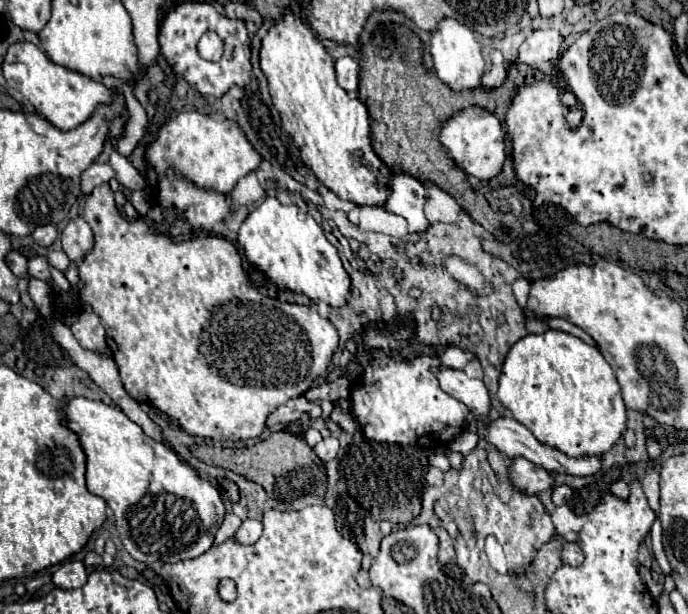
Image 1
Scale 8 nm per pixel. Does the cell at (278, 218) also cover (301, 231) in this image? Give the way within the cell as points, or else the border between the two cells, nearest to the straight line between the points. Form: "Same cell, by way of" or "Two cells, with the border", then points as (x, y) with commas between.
Same cell, by way of (288, 228)

